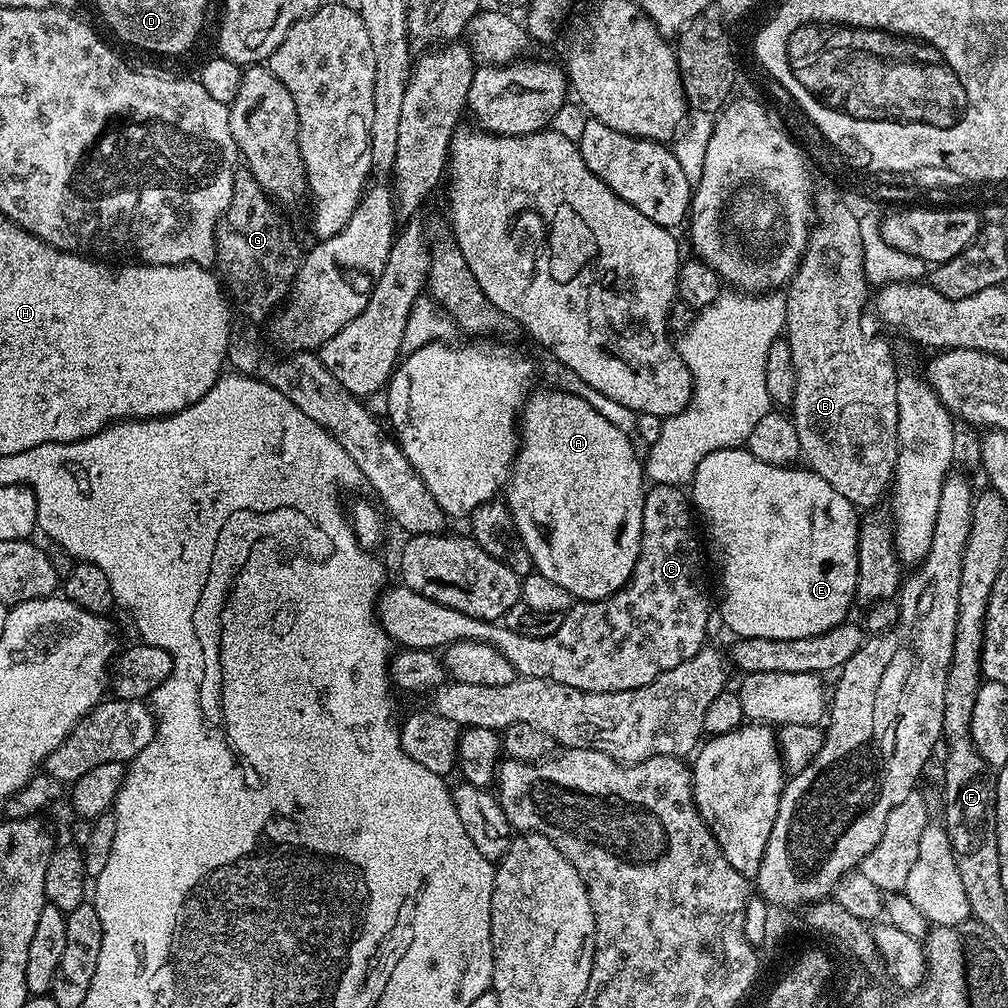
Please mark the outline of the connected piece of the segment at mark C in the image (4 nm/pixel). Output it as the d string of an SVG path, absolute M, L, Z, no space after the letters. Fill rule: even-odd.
M651 485L644 496L638 562L627 584L601 600L573 603L563 613L562 626L546 638L526 638L526 634L514 634L514 630L504 627L503 623L470 618L458 610L450 610L450 606L422 598L422 594L403 586L381 591L374 608L376 619L388 639L404 648L443 650L459 640L477 640L498 649L506 662L514 666L520 678L542 678L587 692L621 692L641 688L666 674L666 670L674 670L674 666L682 661L694 658L694 654L698 654L707 641L704 639L708 636L708 584L704 581L704 564L700 561L700 544L692 529L691 515L689 499L681 487Z

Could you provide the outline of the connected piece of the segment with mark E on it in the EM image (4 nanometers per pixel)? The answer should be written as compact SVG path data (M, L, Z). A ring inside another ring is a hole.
M747 447L723 448L714 450L698 462L698 470L690 481L690 500L695 511L704 515L704 524L720 551L720 564L724 567L724 597L720 600L720 616L724 624L736 638L774 638L775 640L793 640L794 638L810 638L823 632L829 632L849 619L848 607L854 604L856 595L856 579L858 578L858 538L860 537L861 517L858 518L856 505L850 503L830 482L804 466L779 468L766 462L758 462Z

